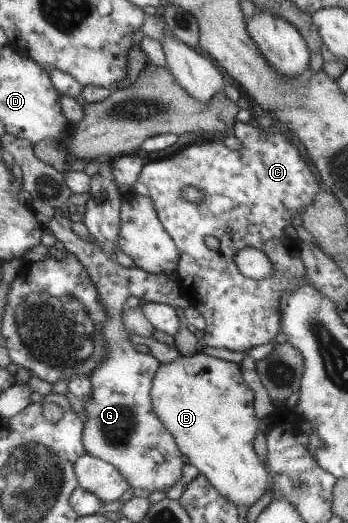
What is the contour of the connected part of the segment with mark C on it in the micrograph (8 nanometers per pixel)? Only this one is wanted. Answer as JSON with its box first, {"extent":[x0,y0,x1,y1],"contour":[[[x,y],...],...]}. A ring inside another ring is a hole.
{"extent":[132,121,320,352],"contour":[[[237,121],[232,126],[230,133],[239,140],[239,144],[241,144],[239,149],[230,150],[225,147],[222,142],[214,142],[208,137],[197,142],[192,142],[179,153],[170,156],[170,158],[158,161],[148,161],[145,163],[141,167],[137,180],[133,183],[132,189],[137,196],[146,196],[151,199],[158,221],[162,224],[165,232],[169,235],[169,238],[171,238],[172,243],[175,245],[177,253],[179,253],[179,260],[176,261],[176,267],[174,268],[174,271],[177,274],[176,283],[179,286],[179,294],[185,300],[188,300],[190,306],[195,308],[205,320],[205,328],[203,329],[201,344],[209,346],[209,348],[227,348],[227,350],[235,350],[235,352],[245,352],[248,348],[253,348],[253,346],[261,346],[262,344],[272,342],[274,338],[280,334],[280,298],[286,290],[293,290],[306,281],[306,272],[302,261],[299,259],[299,242],[291,235],[290,224],[291,220],[296,215],[301,215],[302,212],[310,206],[314,196],[320,191],[320,188],[319,184],[315,181],[309,166],[303,161],[297,148],[289,142],[289,138],[285,136],[284,131],[279,131],[275,128],[270,130],[259,130],[253,121],[245,124]],[[186,186],[192,186],[202,194],[201,200],[198,203],[190,203],[189,201],[184,201],[182,199],[182,188],[185,188]],[[207,236],[213,236],[213,238],[219,242],[219,248],[217,248],[217,250],[209,250],[209,248],[207,248],[203,241]],[[245,247],[260,250],[260,252],[269,260],[269,263],[272,266],[272,273],[268,277],[263,277],[261,280],[253,280],[241,276],[241,273],[235,266],[234,257],[238,251]]]}

